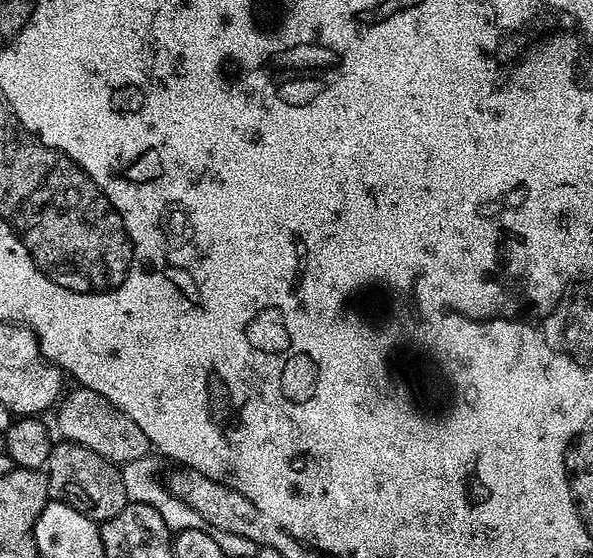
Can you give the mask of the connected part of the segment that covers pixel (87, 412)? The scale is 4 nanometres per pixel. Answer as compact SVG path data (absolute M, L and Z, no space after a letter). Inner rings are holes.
M78 386L72 389L57 404L59 432L64 441L85 446L116 466L146 457L152 451L149 438L145 438L145 430L141 430L126 414L113 407L105 398L101 398L101 394Z

